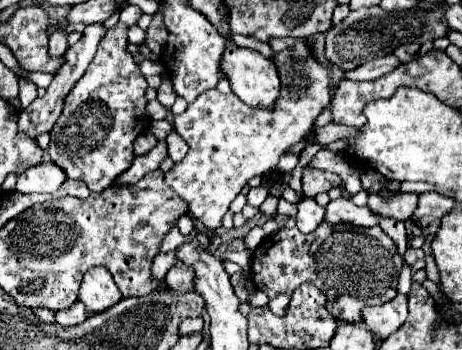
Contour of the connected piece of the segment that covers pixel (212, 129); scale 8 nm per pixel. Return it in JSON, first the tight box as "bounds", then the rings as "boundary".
{"bounds":[165,39,345,235],"boundary":[[[297,39],[291,49],[273,53],[273,63],[281,79],[281,95],[273,107],[255,109],[241,103],[233,93],[223,95],[217,89],[209,89],[183,115],[175,117],[173,125],[187,141],[189,153],[165,173],[165,183],[189,203],[189,211],[203,227],[209,227],[209,235],[221,227],[223,215],[243,185],[251,177],[275,169],[279,157],[303,141],[319,113],[331,103],[331,89],[345,79],[345,71],[327,67],[315,57],[307,39]]]}

